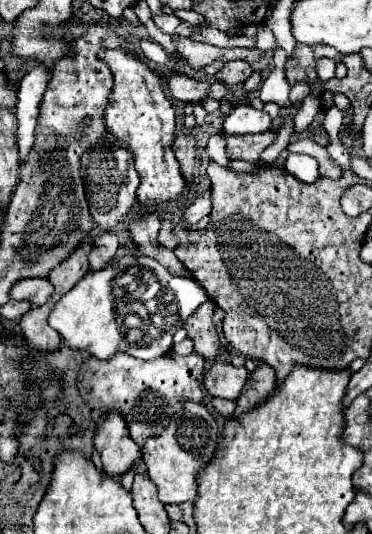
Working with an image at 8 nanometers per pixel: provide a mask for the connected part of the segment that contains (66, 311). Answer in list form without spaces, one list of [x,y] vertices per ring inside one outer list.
[[[122,256],[118,262],[114,262],[106,270],[88,272],[52,308],[52,312],[48,316],[48,324],[64,338],[64,342],[72,350],[82,350],[100,360],[110,360],[118,352],[126,352],[126,354],[132,354],[134,358],[142,358],[142,360],[154,360],[154,358],[168,354],[172,348],[172,336],[174,336],[172,332],[176,332],[178,326],[186,318],[180,318],[178,324],[170,326],[170,332],[166,332],[168,328],[162,328],[162,338],[150,338],[150,342],[146,342],[146,346],[130,346],[130,342],[126,342],[126,334],[122,334],[122,330],[118,330],[118,314],[130,314],[130,306],[134,302],[140,302],[140,298],[146,290],[150,270],[158,270],[152,264],[152,260],[148,260],[144,256]]]

